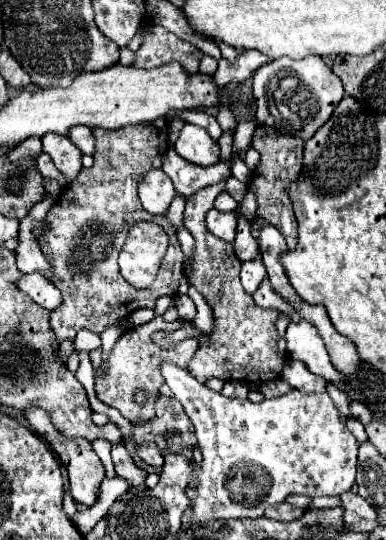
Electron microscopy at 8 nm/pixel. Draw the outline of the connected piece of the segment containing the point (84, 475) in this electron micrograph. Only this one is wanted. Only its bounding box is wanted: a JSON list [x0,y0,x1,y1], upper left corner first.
[25,408,105,506]

